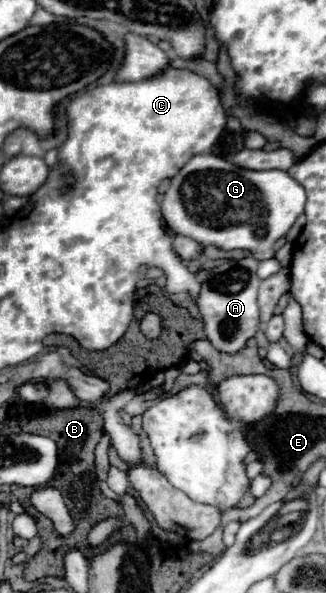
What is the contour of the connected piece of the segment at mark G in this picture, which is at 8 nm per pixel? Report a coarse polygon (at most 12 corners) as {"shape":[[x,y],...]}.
{"shape":[[192,157],[162,199],[200,245],[270,259],[304,213],[288,171]]}

